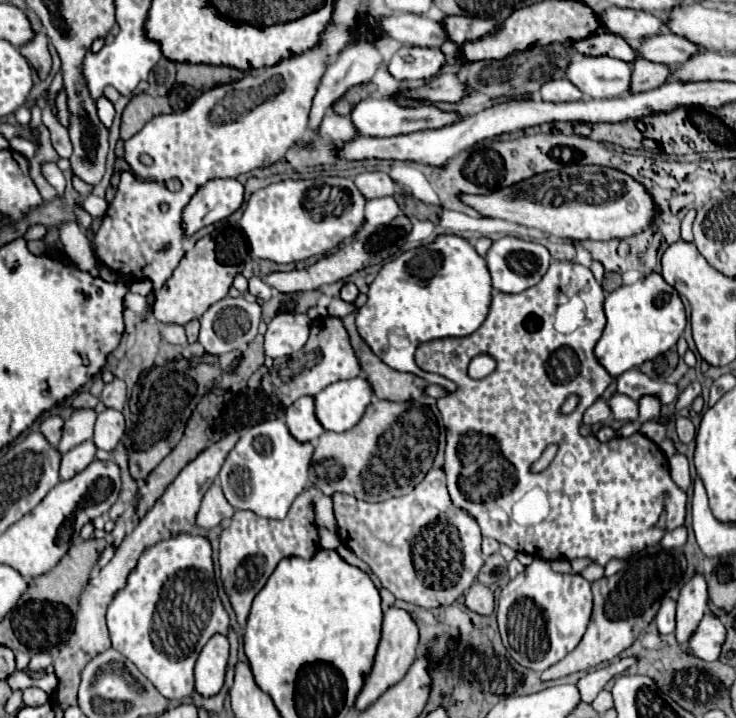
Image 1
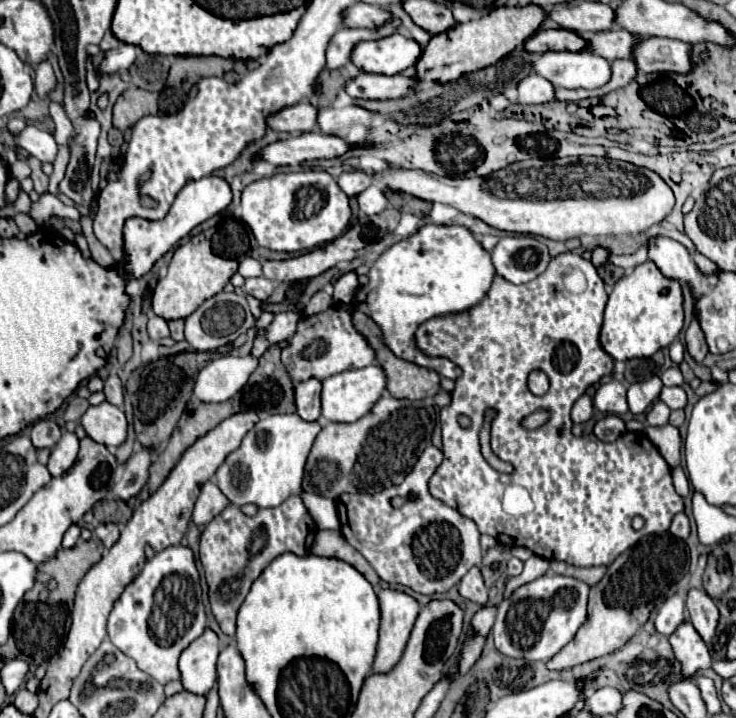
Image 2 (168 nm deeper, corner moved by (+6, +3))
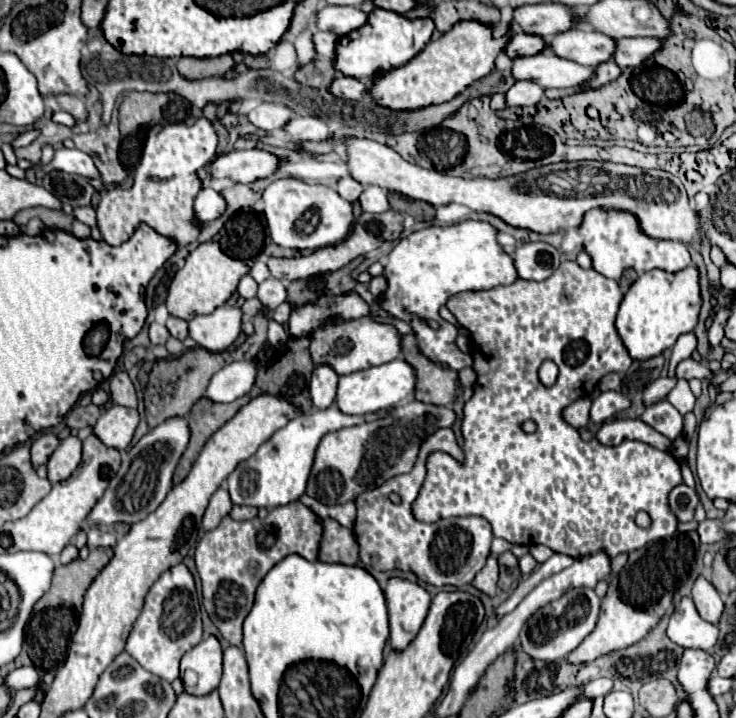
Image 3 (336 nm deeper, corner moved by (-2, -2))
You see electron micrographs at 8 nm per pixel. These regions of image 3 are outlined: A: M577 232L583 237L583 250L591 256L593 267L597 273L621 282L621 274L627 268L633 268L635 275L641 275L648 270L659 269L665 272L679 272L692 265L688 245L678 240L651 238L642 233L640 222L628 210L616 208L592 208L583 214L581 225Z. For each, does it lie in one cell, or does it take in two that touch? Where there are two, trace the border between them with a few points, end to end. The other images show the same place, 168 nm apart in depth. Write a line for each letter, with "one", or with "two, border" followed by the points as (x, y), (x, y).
A: one

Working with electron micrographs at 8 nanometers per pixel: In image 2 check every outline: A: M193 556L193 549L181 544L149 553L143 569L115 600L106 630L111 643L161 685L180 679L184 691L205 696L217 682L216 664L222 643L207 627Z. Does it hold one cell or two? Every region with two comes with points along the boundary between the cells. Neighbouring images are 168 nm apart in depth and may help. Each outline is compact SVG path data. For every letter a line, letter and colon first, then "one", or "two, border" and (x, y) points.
A: two, border (208, 628), (180, 653), (177, 663), (180, 678)

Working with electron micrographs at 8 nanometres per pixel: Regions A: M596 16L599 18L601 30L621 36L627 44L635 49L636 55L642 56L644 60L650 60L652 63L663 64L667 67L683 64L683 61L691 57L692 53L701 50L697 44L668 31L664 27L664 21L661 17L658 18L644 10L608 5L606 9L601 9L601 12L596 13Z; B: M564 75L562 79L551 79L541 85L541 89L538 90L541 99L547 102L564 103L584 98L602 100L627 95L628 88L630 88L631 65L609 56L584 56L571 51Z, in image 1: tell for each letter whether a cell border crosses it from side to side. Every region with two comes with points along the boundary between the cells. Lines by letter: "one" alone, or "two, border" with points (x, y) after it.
A: two, border (664, 28), (661, 28), (653, 35), (645, 37), (635, 49)
B: two, border (565, 76), (575, 86), (585, 97)

